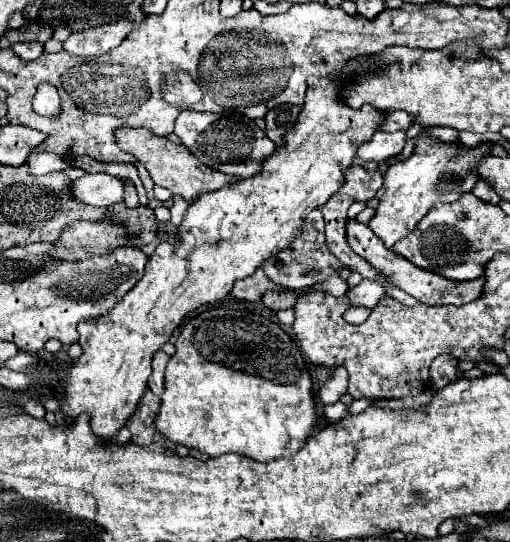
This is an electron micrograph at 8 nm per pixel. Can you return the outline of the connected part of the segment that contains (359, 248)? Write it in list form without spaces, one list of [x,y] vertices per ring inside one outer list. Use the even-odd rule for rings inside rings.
[[[348,220],[346,222],[346,240],[350,244],[350,248],[360,254],[362,258],[366,258],[374,268],[380,268],[380,272],[384,272],[390,280],[394,280],[394,284],[408,292],[410,296],[414,296],[416,300],[420,300],[422,304],[428,306],[436,306],[436,304],[454,304],[454,306],[462,306],[468,304],[472,300],[478,300],[482,296],[482,288],[484,288],[484,280],[466,280],[466,282],[454,282],[454,280],[442,280],[442,276],[434,276],[434,272],[422,272],[418,268],[414,268],[414,264],[406,262],[406,258],[394,254],[392,250],[388,250],[382,240],[362,222],[358,220]]]

